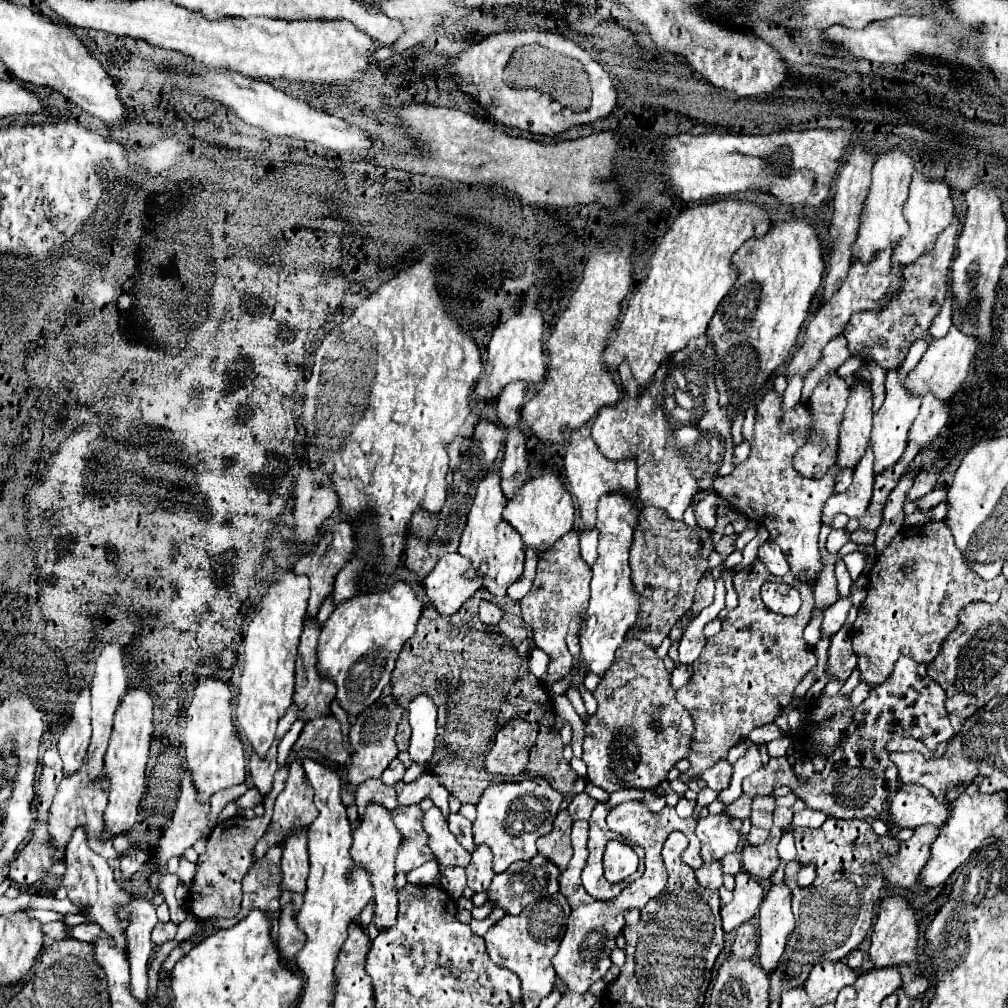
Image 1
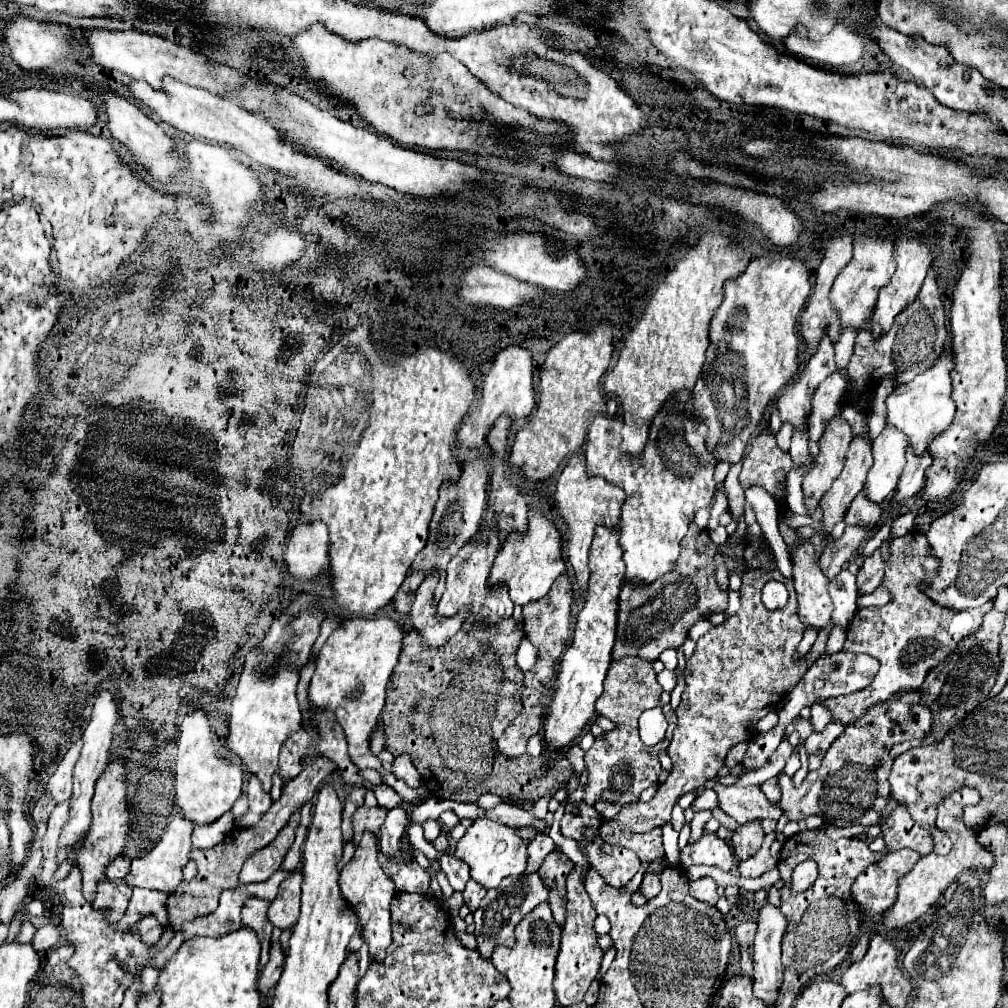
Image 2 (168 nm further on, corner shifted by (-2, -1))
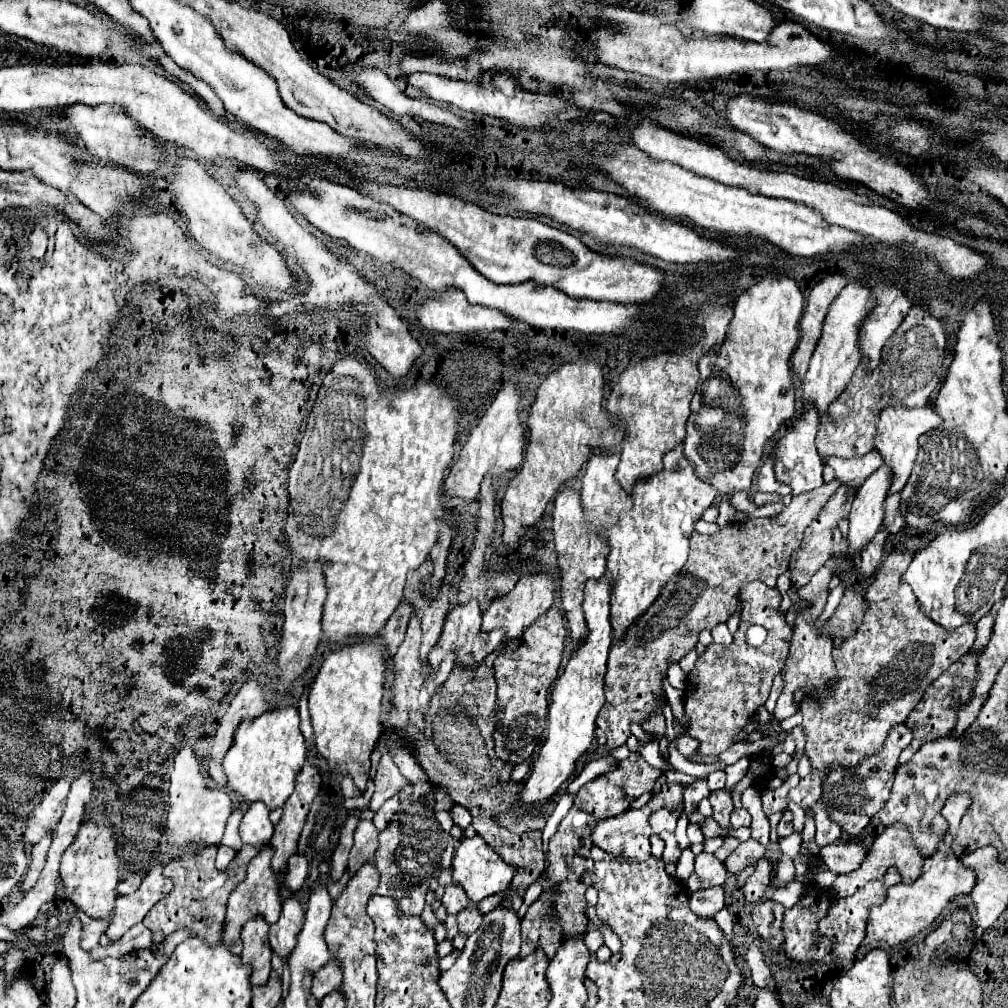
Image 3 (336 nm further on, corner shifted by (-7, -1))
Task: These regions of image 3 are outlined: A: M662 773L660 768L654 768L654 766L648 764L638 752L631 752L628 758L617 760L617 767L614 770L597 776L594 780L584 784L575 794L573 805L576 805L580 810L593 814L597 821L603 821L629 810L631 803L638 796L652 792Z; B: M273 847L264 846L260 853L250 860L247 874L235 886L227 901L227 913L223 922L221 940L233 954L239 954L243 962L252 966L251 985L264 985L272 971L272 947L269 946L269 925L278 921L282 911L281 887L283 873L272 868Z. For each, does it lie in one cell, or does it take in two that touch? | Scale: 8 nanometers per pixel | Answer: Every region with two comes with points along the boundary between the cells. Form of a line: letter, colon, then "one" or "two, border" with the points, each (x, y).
A: one
B: two, border (268, 925), (263, 916), (260, 913), (256, 913), (241, 927), (241, 954)

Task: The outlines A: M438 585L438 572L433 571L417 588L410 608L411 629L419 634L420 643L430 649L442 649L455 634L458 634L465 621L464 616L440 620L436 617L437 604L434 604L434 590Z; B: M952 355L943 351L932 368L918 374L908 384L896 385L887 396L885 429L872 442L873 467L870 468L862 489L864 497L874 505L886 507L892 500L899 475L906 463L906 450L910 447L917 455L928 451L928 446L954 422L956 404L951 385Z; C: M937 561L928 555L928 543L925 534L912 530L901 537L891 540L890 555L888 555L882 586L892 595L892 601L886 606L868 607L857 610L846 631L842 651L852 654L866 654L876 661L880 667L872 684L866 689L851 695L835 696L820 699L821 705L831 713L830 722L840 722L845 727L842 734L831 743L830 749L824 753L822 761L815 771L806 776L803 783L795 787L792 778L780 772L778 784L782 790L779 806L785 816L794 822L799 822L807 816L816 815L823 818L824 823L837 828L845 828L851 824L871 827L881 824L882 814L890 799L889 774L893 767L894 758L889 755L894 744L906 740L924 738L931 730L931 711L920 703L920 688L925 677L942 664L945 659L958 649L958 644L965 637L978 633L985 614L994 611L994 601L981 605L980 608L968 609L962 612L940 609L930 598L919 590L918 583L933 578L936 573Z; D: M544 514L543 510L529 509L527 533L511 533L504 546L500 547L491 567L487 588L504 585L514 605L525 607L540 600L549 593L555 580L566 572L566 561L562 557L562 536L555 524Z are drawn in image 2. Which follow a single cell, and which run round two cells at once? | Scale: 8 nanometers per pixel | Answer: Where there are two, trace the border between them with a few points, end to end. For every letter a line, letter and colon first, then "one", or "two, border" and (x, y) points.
A: one
B: two, border (886, 425), (888, 424), (896, 428), (906, 439), (908, 446)
C: two, border (919, 691), (911, 690), (892, 696), (884, 703), (874, 705), (865, 715), (845, 727)
D: one

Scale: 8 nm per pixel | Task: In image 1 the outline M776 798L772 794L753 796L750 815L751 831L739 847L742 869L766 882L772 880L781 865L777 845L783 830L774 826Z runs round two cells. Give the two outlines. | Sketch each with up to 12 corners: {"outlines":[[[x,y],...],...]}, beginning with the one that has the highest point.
{"outlines":[[[753,796],[748,845],[767,841],[774,826],[776,798]],[[773,826],[761,845],[739,847],[742,869],[766,882],[781,865],[777,845],[783,830]]]}

